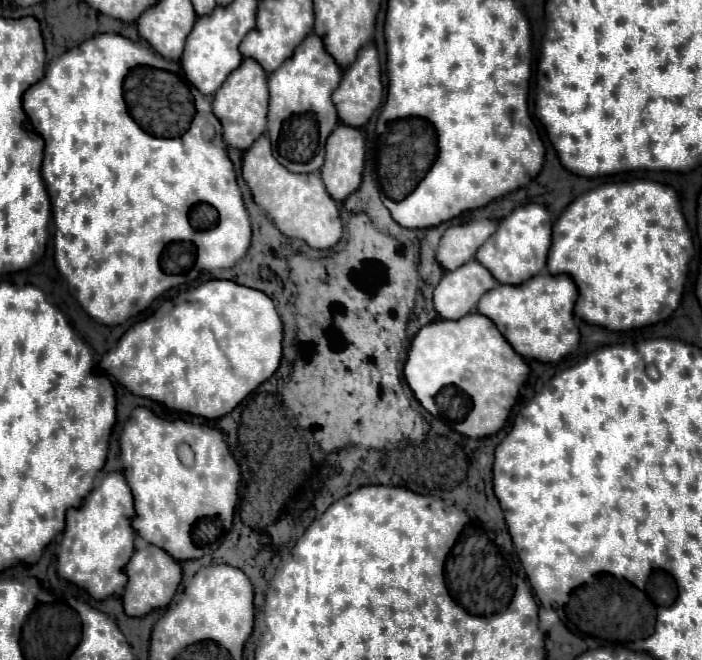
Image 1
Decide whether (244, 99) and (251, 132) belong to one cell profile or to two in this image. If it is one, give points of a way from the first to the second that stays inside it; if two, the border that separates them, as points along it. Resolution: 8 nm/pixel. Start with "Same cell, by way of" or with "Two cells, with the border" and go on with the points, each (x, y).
Same cell, by way of (260, 112)

